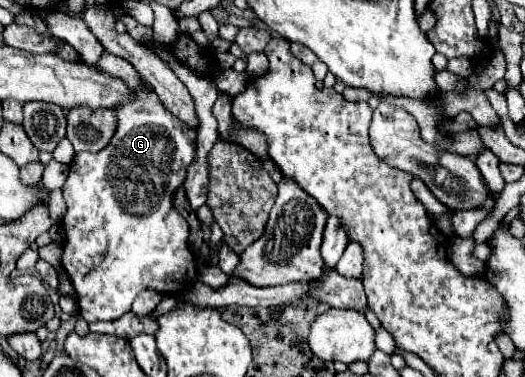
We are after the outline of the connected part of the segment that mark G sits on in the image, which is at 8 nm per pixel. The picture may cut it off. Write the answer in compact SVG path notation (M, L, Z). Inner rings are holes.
M105 52L97 62L97 68L127 80L137 98L115 108L119 126L107 148L97 154L75 154L73 162L69 164L67 182L63 186L67 212L61 222L65 230L61 264L71 278L75 292L79 294L81 316L87 322L115 320L123 316L131 310L131 304L141 290L151 288L163 294L181 292L189 290L195 284L195 278L198 278L196 257L188 241L189 224L173 208L173 194L183 184L187 168L195 156L197 134L191 132L183 122L175 120L175 116L163 108L159 96L155 96L155 92L143 84L127 60Z

